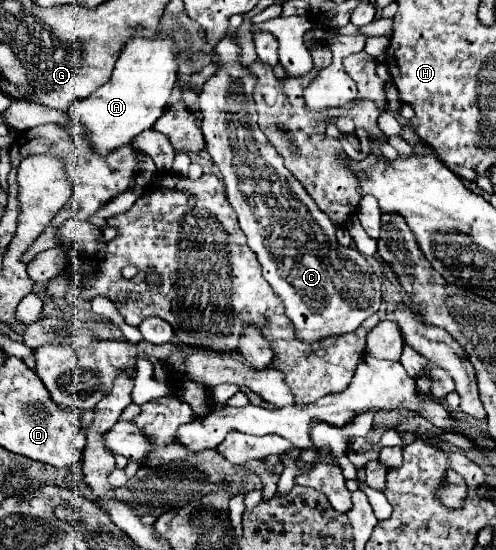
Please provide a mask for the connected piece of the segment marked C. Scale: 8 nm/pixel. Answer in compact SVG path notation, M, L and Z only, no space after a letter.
M226 36L218 42L216 52L220 56L218 72L204 84L200 94L202 110L202 132L206 138L206 150L212 156L212 162L222 172L222 182L226 190L226 200L238 214L240 228L248 238L250 250L258 256L266 282L274 292L284 298L286 316L296 328L296 336L302 342L318 342L326 336L340 336L356 330L368 316L378 312L380 296L380 276L376 274L372 262L354 248L344 248L338 244L334 232L336 226L332 220L316 206L316 202L304 192L302 184L284 168L284 162L268 144L266 136L256 124L256 110L252 100L252 88L256 78L238 62L238 44L236 36Z

